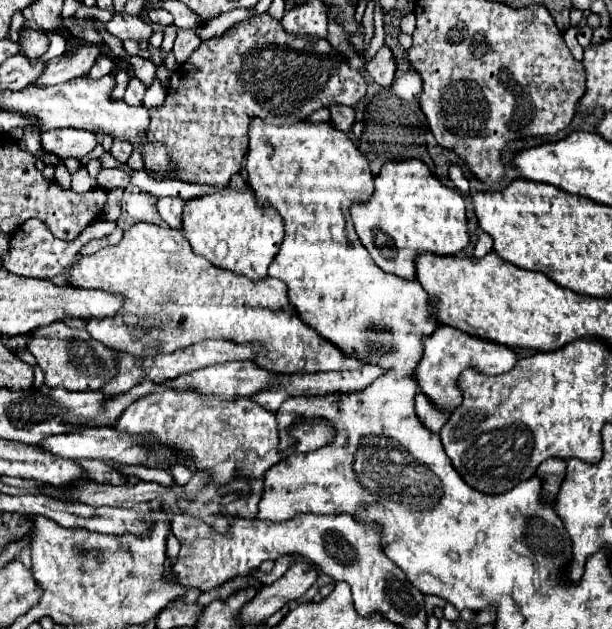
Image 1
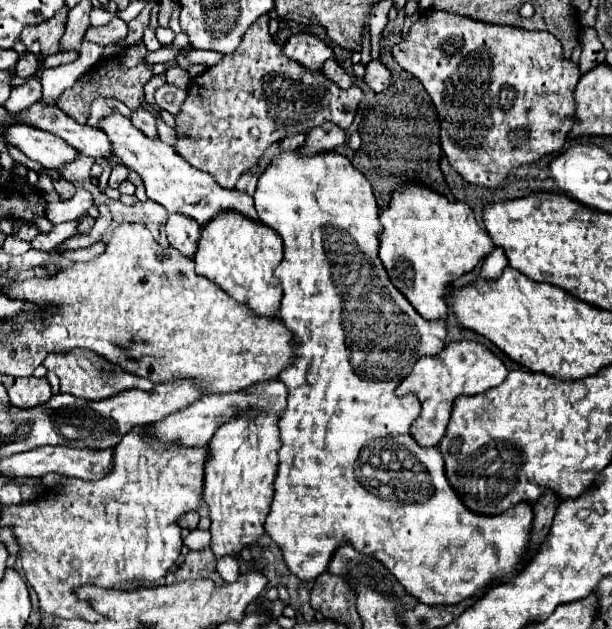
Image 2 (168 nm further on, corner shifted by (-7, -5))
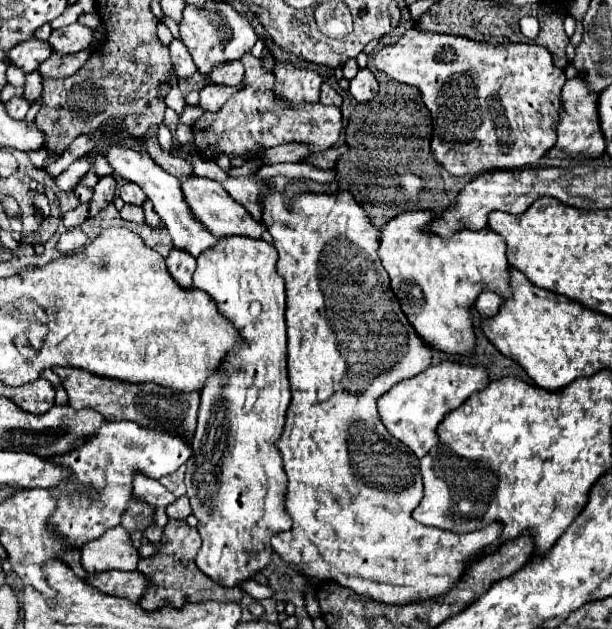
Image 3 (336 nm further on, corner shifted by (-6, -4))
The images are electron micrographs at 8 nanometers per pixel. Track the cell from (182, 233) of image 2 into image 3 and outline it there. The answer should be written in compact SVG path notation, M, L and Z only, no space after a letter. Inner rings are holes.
M172 250L170 256L166 258L168 272L176 280L176 284L184 290L192 290L192 274L196 270L196 258L190 258L190 254L182 254L178 250Z

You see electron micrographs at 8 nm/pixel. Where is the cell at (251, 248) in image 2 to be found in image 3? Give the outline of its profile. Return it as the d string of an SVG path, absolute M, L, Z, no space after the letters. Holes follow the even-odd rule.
M222 238L218 240L218 246L214 250L206 250L206 254L198 256L198 268L194 272L194 286L198 290L204 290L218 306L218 312L224 314L232 326L238 330L242 344L234 346L226 358L222 360L222 364L218 366L218 370L214 374L210 374L210 378L206 380L204 388L202 388L202 402L200 402L200 410L198 410L198 426L196 426L196 434L192 438L192 456L186 462L188 470L186 470L186 496L190 498L190 506L192 506L192 514L198 518L198 534L202 536L202 548L196 556L196 566L208 574L208 578L212 578L214 582L230 588L230 586L242 586L242 582L254 578L256 574L260 574L272 560L272 546L270 546L270 538L292 530L292 522L290 516L286 514L284 506L282 506L282 494L286 492L286 474L282 470L282 458L278 456L278 448L276 448L276 440L282 434L284 428L284 414L286 408L290 404L290 388L288 388L288 370L286 370L286 322L284 322L284 278L276 272L276 260L278 254L274 250L272 244L264 242L264 240L252 240L252 238Z

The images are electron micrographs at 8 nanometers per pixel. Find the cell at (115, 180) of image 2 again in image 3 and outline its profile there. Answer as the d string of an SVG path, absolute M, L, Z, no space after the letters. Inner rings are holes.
M104 176L98 180L98 184L94 186L94 196L90 200L90 212L88 218L96 216L104 206L108 206L114 200L114 192L116 192L116 180L112 176Z

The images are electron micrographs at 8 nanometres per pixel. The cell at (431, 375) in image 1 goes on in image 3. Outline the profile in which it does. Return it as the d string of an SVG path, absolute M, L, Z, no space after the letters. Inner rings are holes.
M446 360L390 388L384 396L378 398L378 414L386 430L390 430L390 434L406 444L418 458L422 458L430 452L434 442L438 442L436 428L444 420L444 416L454 408L462 406L470 398L470 394L480 392L486 384L488 374L482 366L462 366Z

